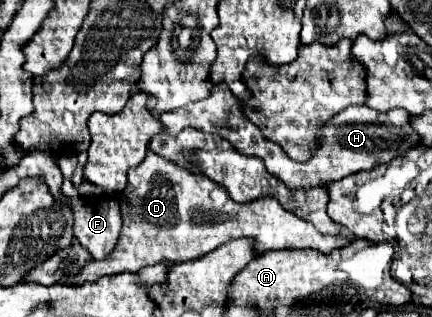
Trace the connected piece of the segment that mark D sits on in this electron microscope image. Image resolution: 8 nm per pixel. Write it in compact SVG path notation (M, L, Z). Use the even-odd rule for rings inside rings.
M148 152L140 166L128 172L128 184L118 196L122 212L122 232L116 248L104 260L86 262L86 282L98 280L108 274L138 272L144 266L158 262L178 264L202 258L216 246L234 238L252 238L254 252L284 248L314 248L330 254L352 242L344 234L322 234L310 222L286 212L278 200L258 198L248 204L236 204L226 196L224 188L212 188L206 176L194 176L184 168L174 168L168 160Z

